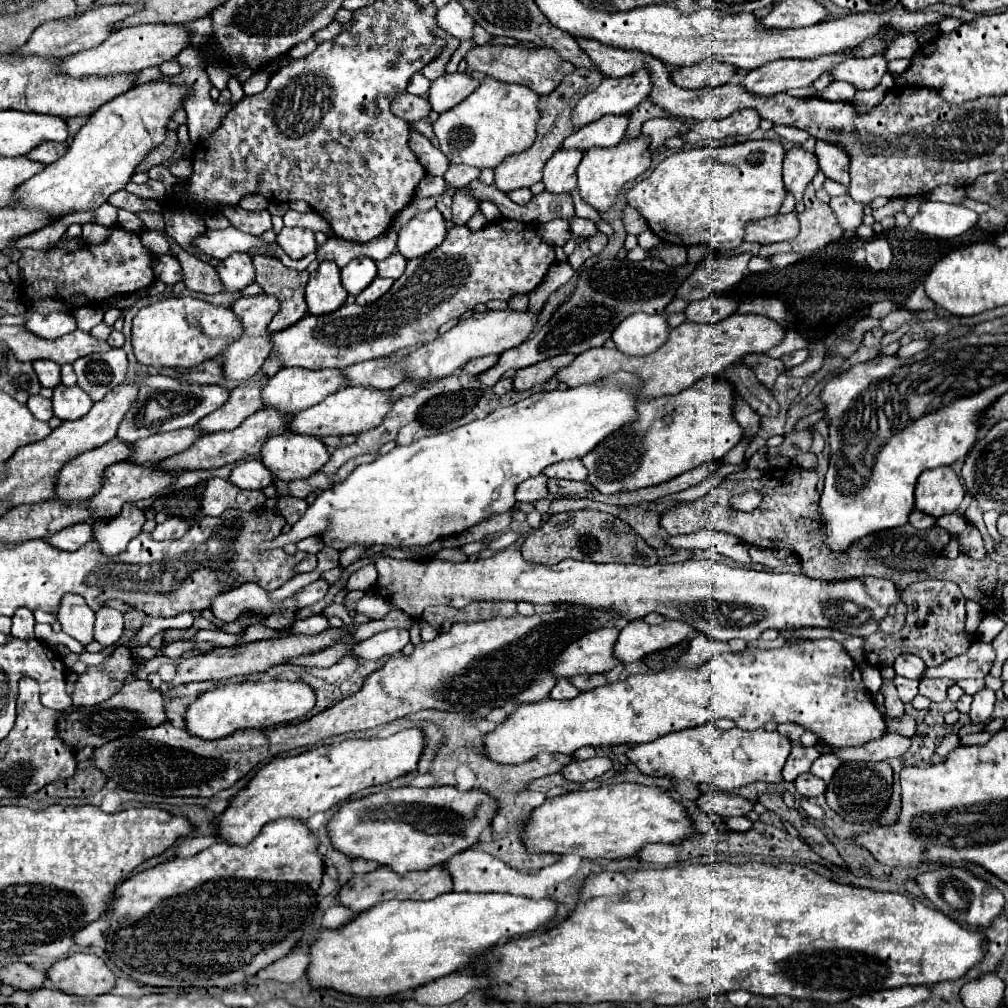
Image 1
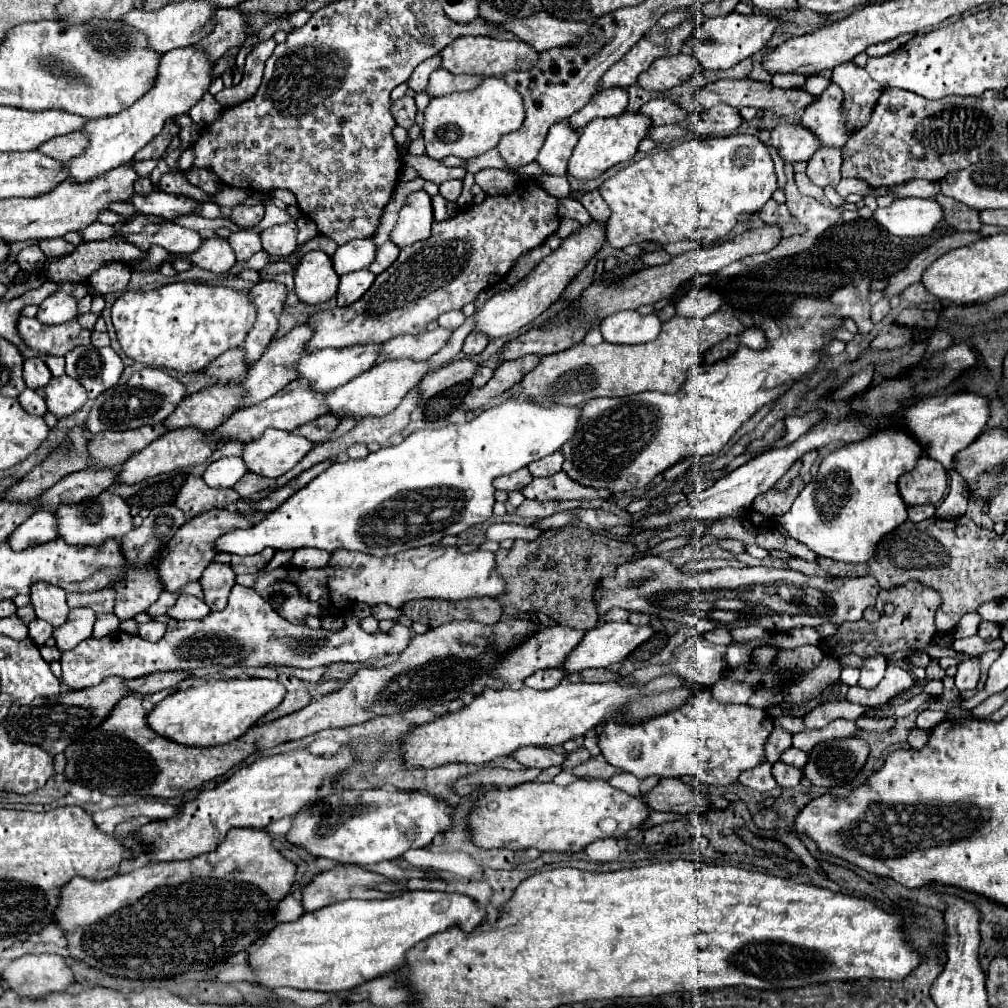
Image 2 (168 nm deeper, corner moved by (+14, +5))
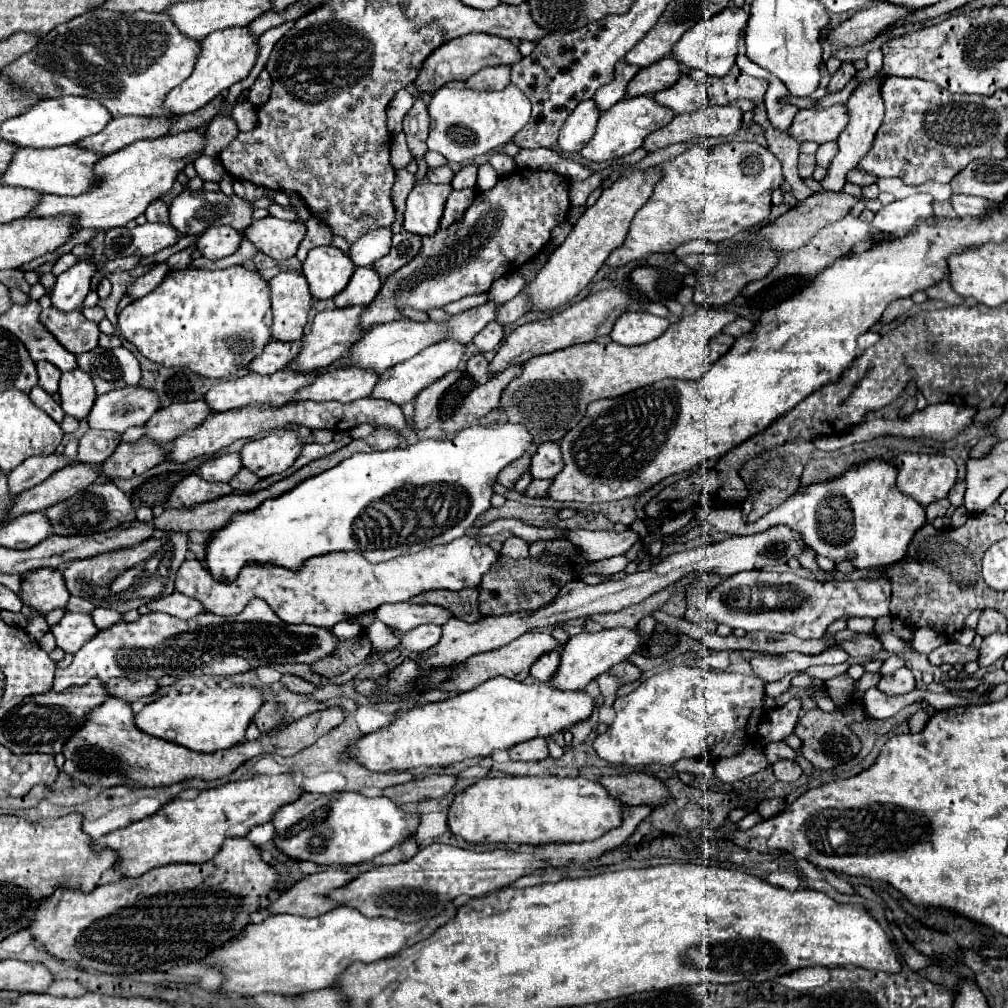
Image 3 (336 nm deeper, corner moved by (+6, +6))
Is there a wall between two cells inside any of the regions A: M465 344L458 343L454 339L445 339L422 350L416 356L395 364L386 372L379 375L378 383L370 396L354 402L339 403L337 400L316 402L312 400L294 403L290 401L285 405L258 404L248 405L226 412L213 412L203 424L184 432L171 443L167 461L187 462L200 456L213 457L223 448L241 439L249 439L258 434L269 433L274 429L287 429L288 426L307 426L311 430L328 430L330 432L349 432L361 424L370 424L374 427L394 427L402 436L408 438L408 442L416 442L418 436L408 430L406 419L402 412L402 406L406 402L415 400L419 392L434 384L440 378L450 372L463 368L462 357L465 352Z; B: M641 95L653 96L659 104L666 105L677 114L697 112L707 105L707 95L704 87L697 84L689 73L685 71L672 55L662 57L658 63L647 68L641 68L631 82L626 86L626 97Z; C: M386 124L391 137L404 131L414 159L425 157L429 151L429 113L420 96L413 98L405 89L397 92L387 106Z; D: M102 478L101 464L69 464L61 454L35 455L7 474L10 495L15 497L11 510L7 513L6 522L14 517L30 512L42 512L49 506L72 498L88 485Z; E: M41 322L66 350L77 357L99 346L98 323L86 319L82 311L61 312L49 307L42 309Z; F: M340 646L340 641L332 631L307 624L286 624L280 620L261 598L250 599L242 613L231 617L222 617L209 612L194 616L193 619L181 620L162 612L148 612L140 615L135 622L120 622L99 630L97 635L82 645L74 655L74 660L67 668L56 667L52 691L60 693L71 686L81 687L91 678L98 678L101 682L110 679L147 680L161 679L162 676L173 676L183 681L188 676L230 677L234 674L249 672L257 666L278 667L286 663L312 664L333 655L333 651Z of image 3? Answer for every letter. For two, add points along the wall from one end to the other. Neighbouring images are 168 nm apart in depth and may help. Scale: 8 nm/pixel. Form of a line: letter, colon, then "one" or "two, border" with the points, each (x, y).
A: two, border (371, 396), (388, 399), (400, 407)
B: two, border (685, 71), (675, 82), (668, 87), (656, 91), (652, 95)
C: two, border (415, 98), (411, 107), (402, 118), (403, 130)
D: two, border (68, 463), (54, 471), (41, 482), (14, 496)
E: one
F: one

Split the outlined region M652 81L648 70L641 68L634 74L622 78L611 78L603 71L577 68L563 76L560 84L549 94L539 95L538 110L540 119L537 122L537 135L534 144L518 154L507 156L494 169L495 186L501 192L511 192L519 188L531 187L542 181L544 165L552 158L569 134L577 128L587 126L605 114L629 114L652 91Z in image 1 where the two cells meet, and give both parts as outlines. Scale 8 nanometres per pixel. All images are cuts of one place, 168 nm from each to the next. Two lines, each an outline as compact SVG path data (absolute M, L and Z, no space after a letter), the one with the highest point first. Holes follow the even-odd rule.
M577 68L570 74L563 76L560 84L549 94L539 95L538 110L540 119L537 122L537 135L534 144L518 154L507 156L499 166L494 169L495 186L501 192L511 192L519 188L531 187L536 182L542 181L544 165L552 158L558 149L561 149L562 143L569 134L576 132L572 113L576 103L586 94L596 90L598 85L606 79L603 71L589 70L589 68Z
M641 68L634 74L622 78L607 77L598 85L596 90L586 94L576 103L572 113L574 126L576 128L587 126L590 122L595 122L598 118L603 118L605 114L629 114L644 98L649 97L652 87L653 84L650 75L645 68Z

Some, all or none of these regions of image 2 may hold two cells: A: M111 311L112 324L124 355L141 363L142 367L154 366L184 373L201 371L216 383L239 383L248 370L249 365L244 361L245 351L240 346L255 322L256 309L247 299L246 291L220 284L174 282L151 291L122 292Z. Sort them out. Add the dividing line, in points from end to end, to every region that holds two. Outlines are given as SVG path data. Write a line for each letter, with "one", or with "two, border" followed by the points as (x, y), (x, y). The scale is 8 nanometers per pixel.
A: two, border (239, 347), (229, 348), (221, 352), (200, 370)

